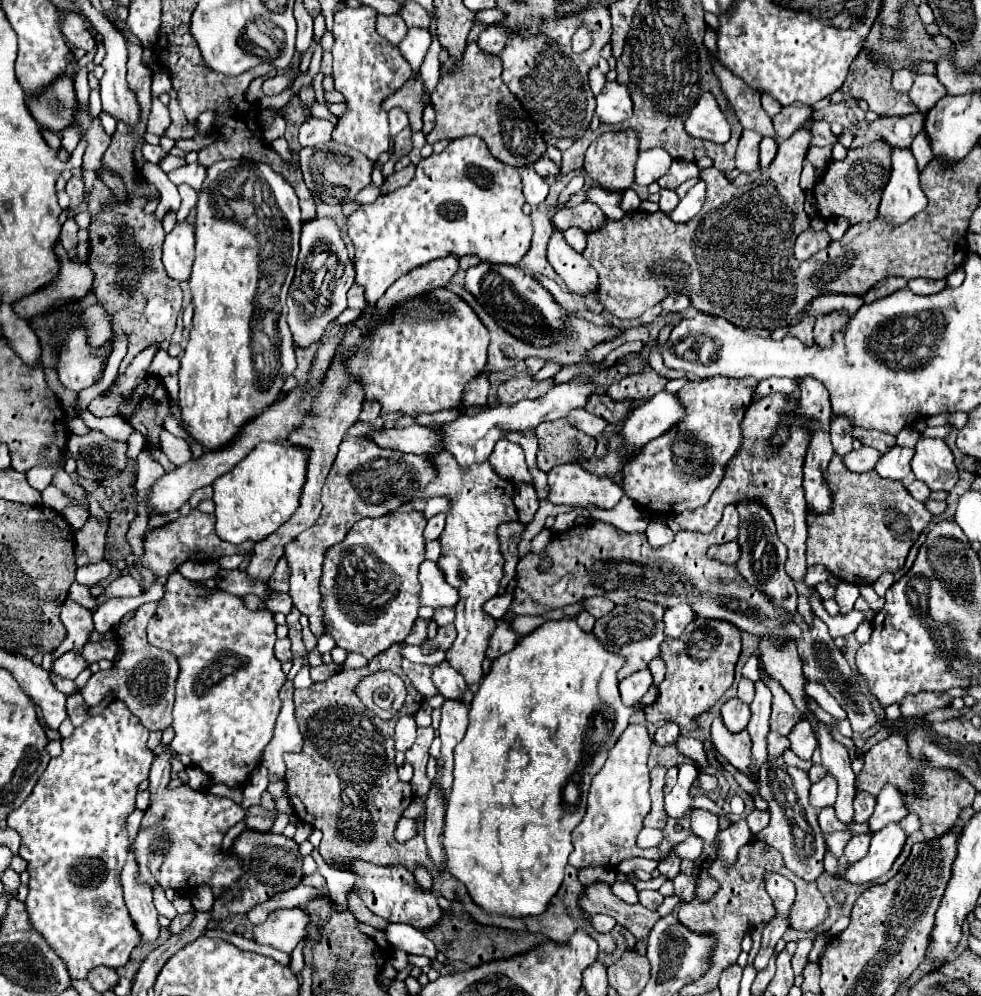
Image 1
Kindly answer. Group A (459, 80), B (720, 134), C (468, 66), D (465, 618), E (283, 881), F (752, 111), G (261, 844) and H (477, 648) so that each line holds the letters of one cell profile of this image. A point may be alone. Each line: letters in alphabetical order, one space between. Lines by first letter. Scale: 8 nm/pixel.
A C
B
D H
E G
F

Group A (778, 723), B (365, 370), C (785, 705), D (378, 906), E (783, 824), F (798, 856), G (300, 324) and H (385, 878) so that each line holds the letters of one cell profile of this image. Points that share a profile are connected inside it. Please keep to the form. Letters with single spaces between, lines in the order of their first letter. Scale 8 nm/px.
A C
B
D H
E F
G

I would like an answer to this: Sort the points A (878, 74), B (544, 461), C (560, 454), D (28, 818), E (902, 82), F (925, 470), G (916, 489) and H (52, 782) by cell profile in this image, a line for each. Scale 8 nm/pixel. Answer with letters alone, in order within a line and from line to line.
A
B C
D H
E
F
G

